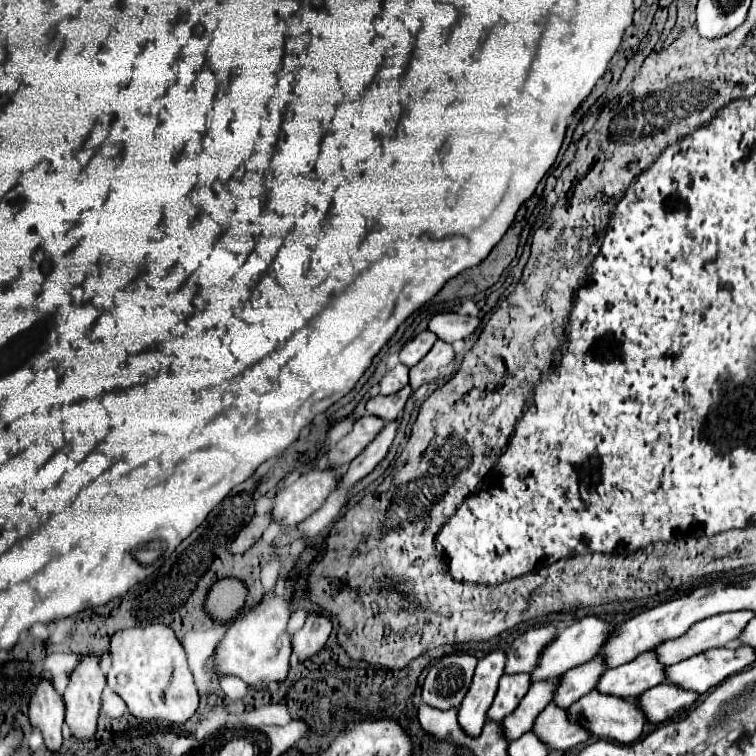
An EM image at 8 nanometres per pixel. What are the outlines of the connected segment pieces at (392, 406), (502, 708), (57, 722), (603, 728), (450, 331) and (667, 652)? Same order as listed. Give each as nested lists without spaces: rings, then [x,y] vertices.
[[[406,386],[404,390],[392,394],[392,396],[376,396],[376,398],[370,398],[366,402],[366,410],[370,414],[380,416],[382,420],[390,422],[390,420],[396,420],[402,414],[408,396],[410,396],[410,386]]]
[[[504,674],[500,678],[496,698],[488,710],[488,718],[504,720],[508,714],[512,714],[518,708],[528,688],[530,688],[530,674]]]
[[[40,680],[36,690],[32,692],[30,702],[28,702],[28,718],[30,718],[30,724],[42,732],[48,750],[60,752],[62,724],[64,724],[64,700],[56,692],[50,680]]]
[[[592,690],[584,698],[574,702],[568,708],[568,714],[572,716],[572,720],[578,718],[594,736],[614,740],[620,744],[636,742],[640,738],[644,726],[648,724],[648,718],[644,718],[644,712],[638,708],[636,700],[624,700],[620,696],[608,696],[608,694],[602,694],[598,690]]]
[[[446,312],[446,314],[436,314],[430,324],[428,330],[434,332],[440,340],[454,344],[456,340],[464,340],[468,338],[476,328],[478,328],[480,320],[472,318],[472,316],[460,316],[456,312]]]
[[[738,610],[738,612],[724,612],[716,614],[712,618],[704,618],[696,622],[686,634],[680,638],[668,640],[656,648],[658,660],[664,666],[682,662],[694,654],[702,654],[710,648],[722,648],[736,638],[740,638],[740,630],[754,618],[754,612],[750,610]]]

